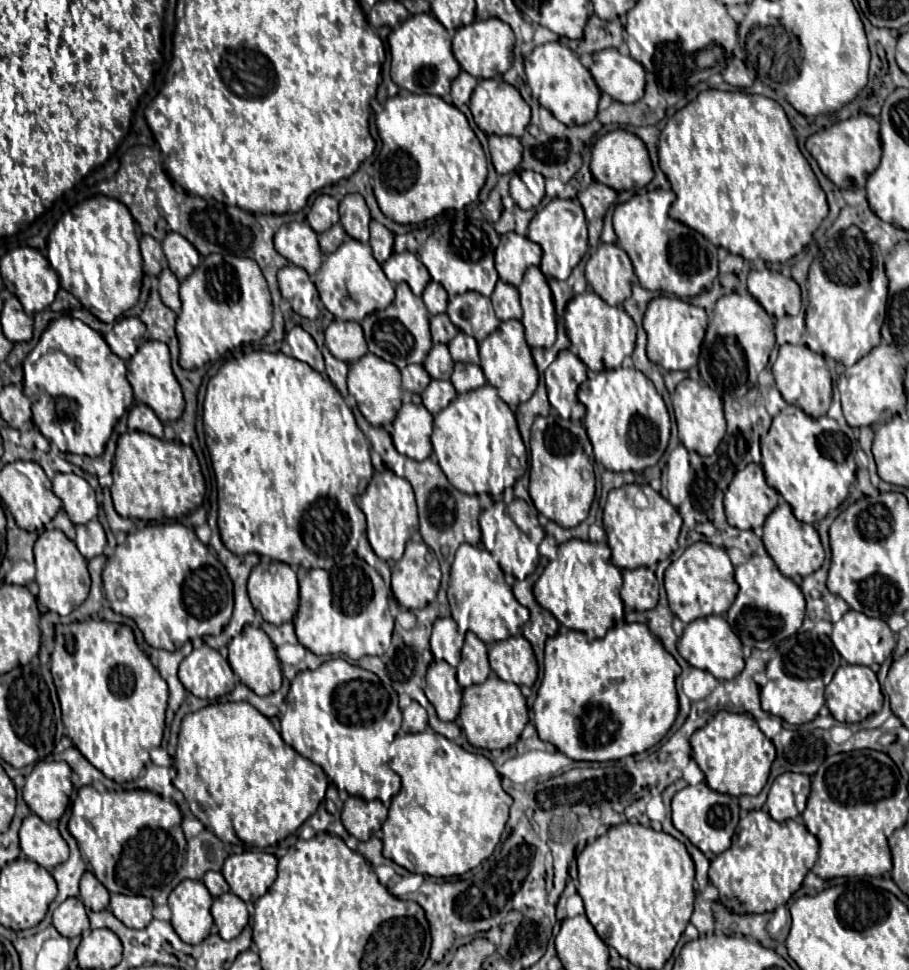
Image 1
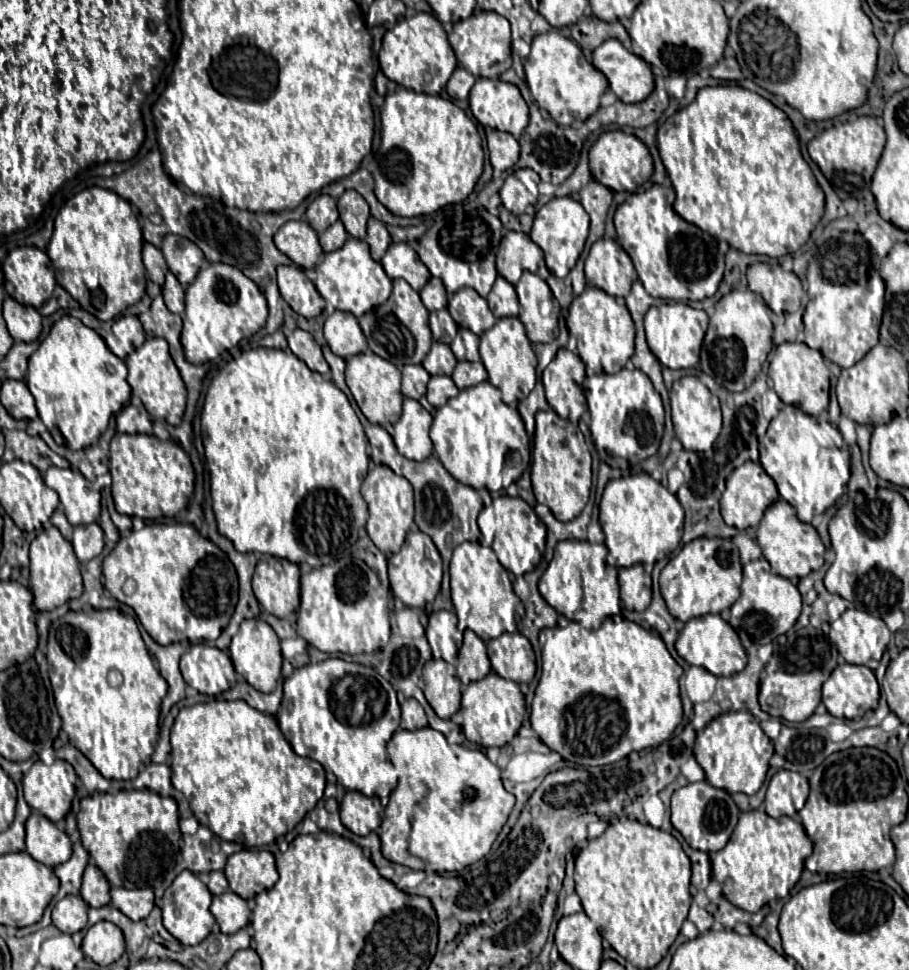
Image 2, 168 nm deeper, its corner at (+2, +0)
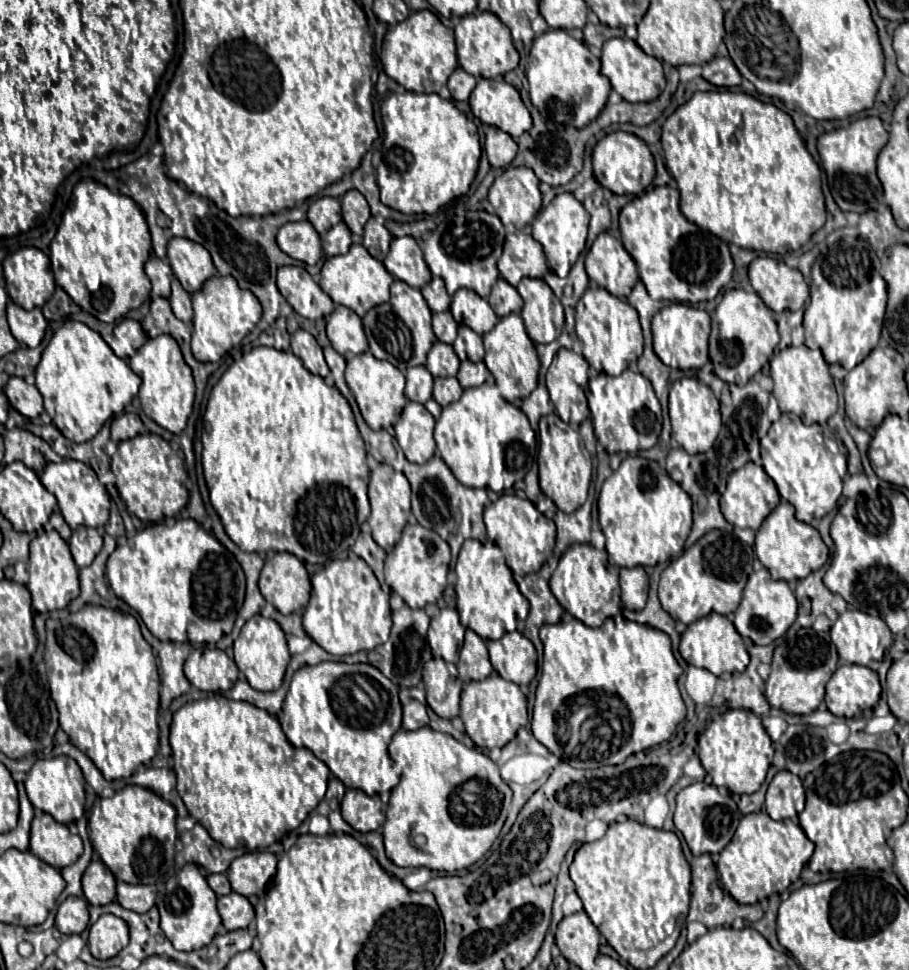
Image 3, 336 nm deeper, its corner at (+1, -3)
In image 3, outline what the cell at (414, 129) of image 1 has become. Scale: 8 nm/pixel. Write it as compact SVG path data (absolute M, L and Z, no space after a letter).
M389 93L382 104L382 124L382 166L376 168L376 180L380 200L388 208L402 214L434 214L440 206L464 196L470 190L480 160L478 128L450 100L444 100L438 94Z

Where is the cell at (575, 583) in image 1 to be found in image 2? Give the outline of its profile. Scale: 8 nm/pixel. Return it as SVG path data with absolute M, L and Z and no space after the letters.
M561 541L557 543L555 557L539 581L539 593L545 601L571 621L579 621L587 629L597 629L605 617L621 611L618 570L607 565L607 548L603 543L589 541Z

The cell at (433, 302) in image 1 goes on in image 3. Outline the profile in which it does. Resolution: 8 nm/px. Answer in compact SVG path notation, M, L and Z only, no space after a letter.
M432 278L422 290L422 296L426 296L426 302L430 304L430 310L432 312L446 312L450 308L450 294L446 292L444 284L442 284L442 278Z

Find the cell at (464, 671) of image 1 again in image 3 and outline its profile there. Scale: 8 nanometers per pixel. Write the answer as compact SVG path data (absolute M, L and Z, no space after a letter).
M466 630L466 638L460 650L460 662L456 666L462 682L484 680L492 674L486 642L474 630Z

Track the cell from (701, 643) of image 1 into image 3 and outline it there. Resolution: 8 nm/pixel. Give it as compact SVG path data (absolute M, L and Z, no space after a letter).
M712 612L704 618L696 620L694 624L690 624L686 628L686 632L682 634L678 650L688 664L710 670L716 676L722 676L726 672L742 672L750 662L744 640L742 640L742 636L738 636L734 624L726 616L720 616L716 612Z

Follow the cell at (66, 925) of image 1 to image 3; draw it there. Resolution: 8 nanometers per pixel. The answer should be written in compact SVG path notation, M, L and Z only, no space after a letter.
M66 898L56 912L56 928L62 934L80 934L88 926L88 902L84 898Z

